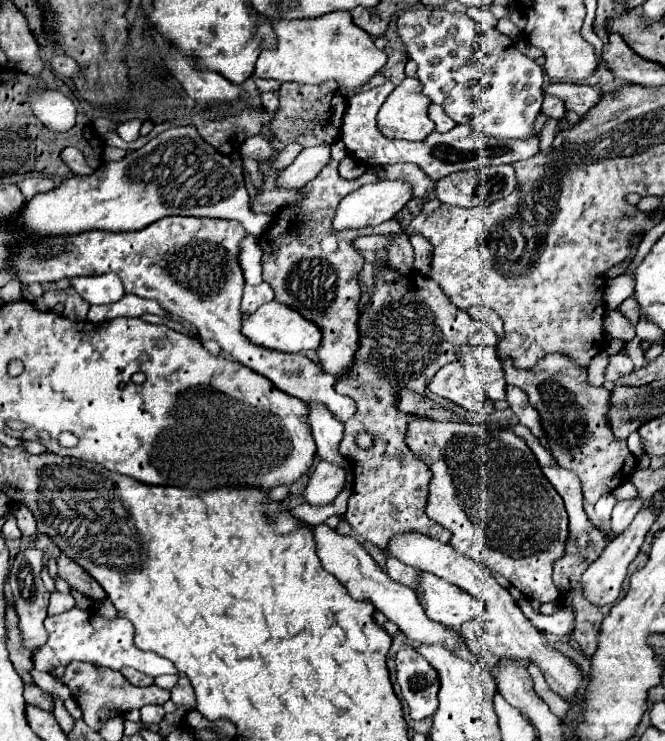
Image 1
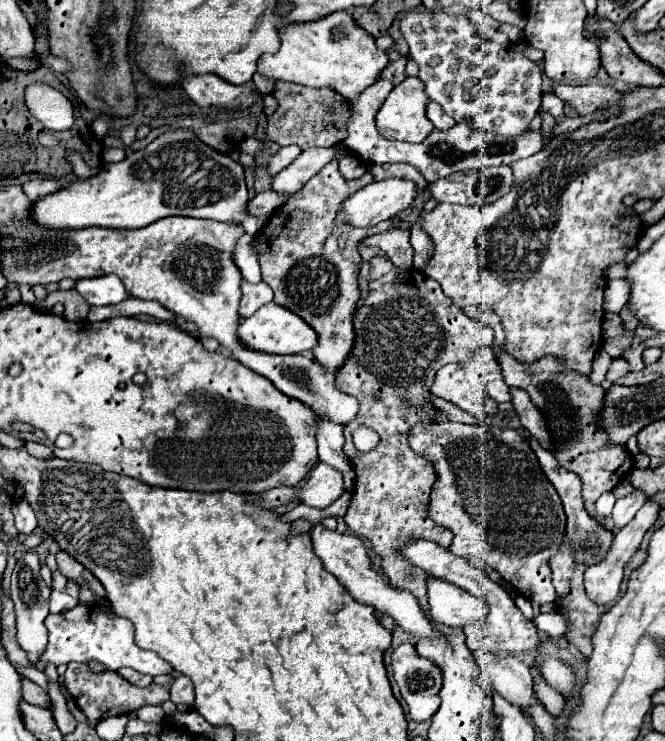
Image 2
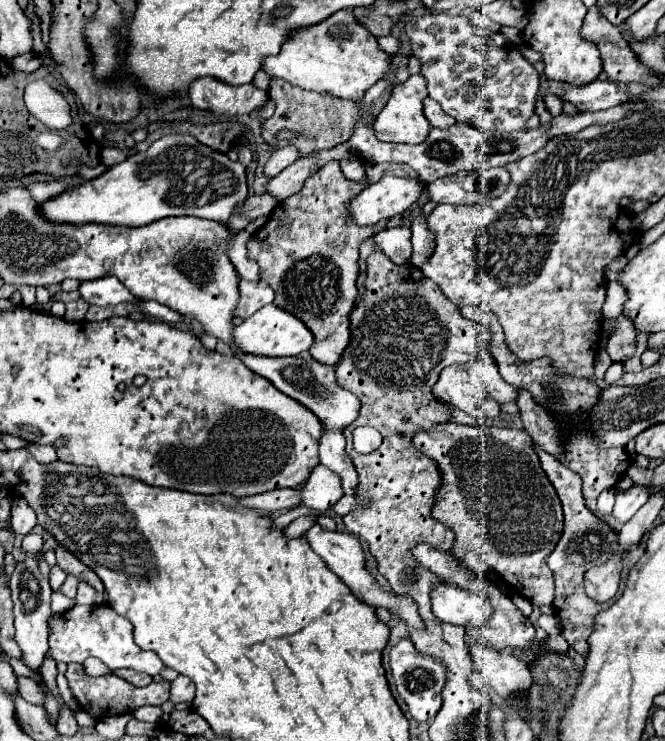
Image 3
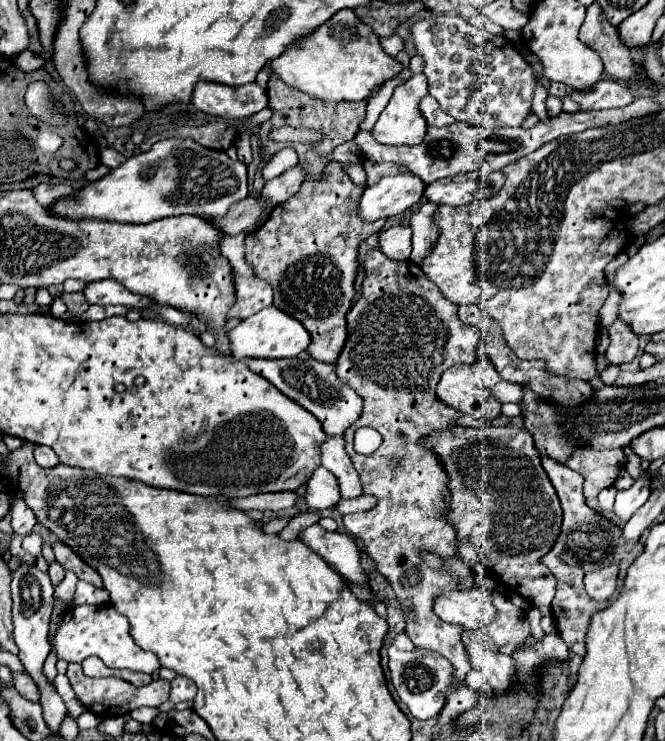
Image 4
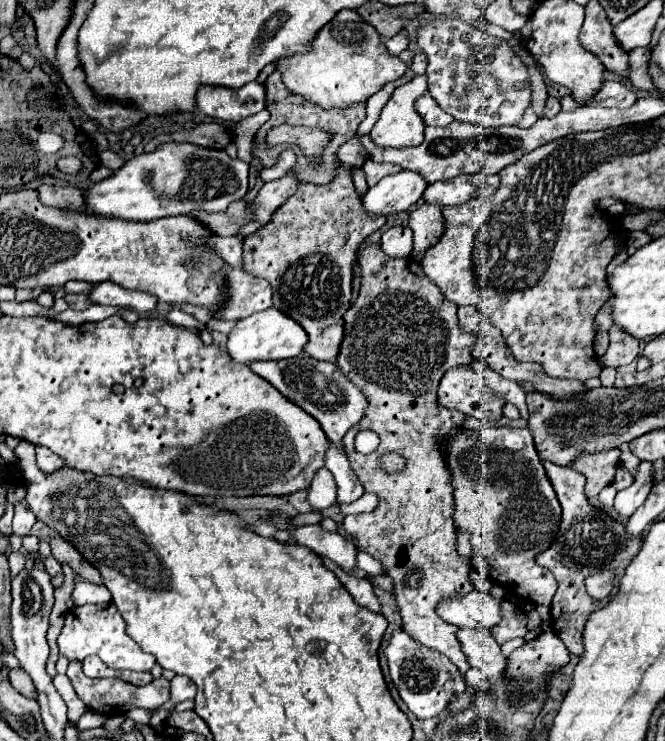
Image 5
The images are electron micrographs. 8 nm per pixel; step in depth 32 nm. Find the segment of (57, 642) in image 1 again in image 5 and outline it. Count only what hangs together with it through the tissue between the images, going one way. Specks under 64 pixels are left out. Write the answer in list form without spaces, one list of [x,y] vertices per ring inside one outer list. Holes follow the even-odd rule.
[[[86,604],[76,606],[66,612],[64,628],[58,636],[58,650],[68,660],[84,660],[86,656],[100,656],[100,660],[116,670],[138,670],[138,672],[150,672],[156,664],[156,658],[152,654],[146,654],[140,650],[140,646],[134,644],[134,640],[126,634],[126,624],[116,606],[110,604]]]

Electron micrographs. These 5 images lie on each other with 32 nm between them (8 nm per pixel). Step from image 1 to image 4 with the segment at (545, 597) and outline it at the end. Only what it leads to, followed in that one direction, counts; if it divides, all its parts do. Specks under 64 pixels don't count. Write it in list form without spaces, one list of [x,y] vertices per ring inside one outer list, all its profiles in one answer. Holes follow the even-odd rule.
[[[454,424],[420,438],[420,444],[438,456],[444,472],[448,474],[450,494],[448,508],[442,516],[454,526],[458,542],[472,544],[486,568],[490,568],[490,572],[494,572],[504,584],[512,586],[522,598],[534,606],[550,606],[556,580],[540,560],[544,558],[544,552],[550,552],[552,544],[560,536],[562,512],[560,500],[556,500],[556,492],[540,466],[540,454],[534,448],[530,432],[524,428],[492,428],[492,438],[486,438],[478,428]]]

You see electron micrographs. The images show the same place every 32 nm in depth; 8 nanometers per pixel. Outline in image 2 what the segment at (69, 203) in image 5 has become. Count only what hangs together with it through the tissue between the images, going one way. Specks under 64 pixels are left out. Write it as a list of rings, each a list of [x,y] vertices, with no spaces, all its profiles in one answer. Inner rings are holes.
[[[34,178],[34,180],[24,182],[22,184],[22,190],[24,190],[24,194],[30,200],[36,200],[36,198],[46,196],[50,192],[56,192],[60,186],[62,186],[62,182],[60,180],[54,180],[54,178]]]

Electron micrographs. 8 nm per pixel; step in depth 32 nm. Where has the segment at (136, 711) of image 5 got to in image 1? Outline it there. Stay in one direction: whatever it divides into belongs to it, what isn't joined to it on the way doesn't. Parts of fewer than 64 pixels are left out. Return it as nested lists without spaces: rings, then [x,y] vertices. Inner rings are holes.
[[[142,706],[140,718],[144,724],[160,724],[164,718],[164,708],[162,706]]]

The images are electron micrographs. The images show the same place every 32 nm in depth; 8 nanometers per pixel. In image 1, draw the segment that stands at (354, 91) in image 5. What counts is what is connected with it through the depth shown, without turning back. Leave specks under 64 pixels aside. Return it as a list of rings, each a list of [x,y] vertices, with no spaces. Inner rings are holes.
[[[330,12],[318,18],[302,20],[270,20],[270,24],[276,34],[276,44],[260,50],[254,70],[258,78],[300,84],[338,80],[338,86],[352,90],[362,86],[386,64],[386,54],[374,46],[372,36],[352,22],[350,12]]]

